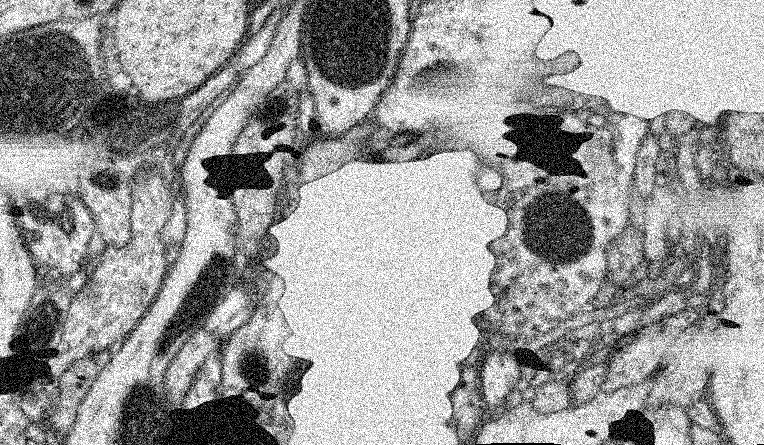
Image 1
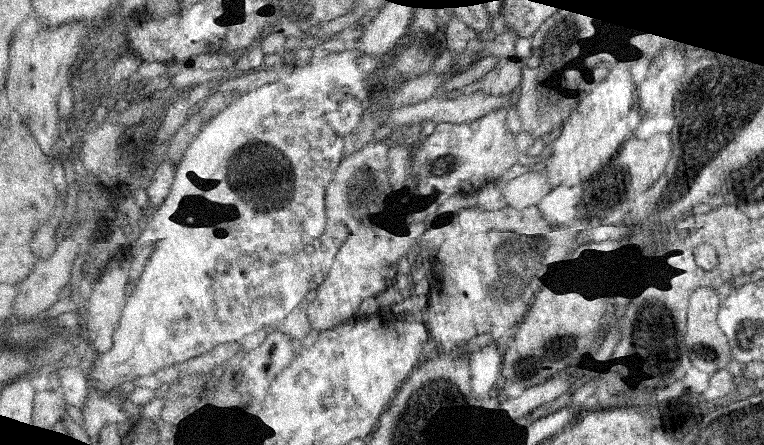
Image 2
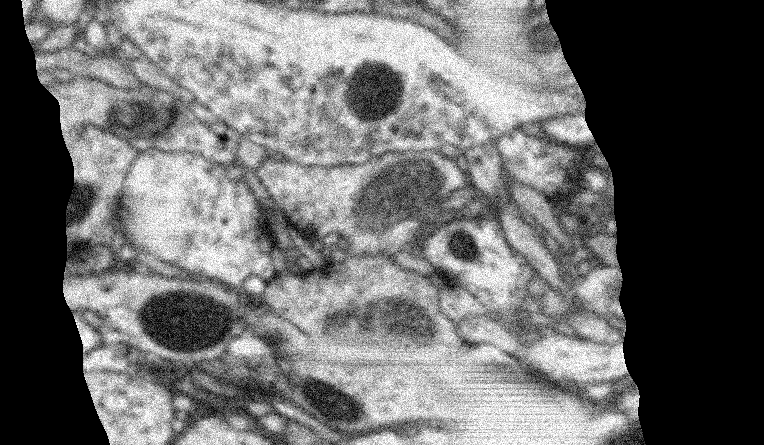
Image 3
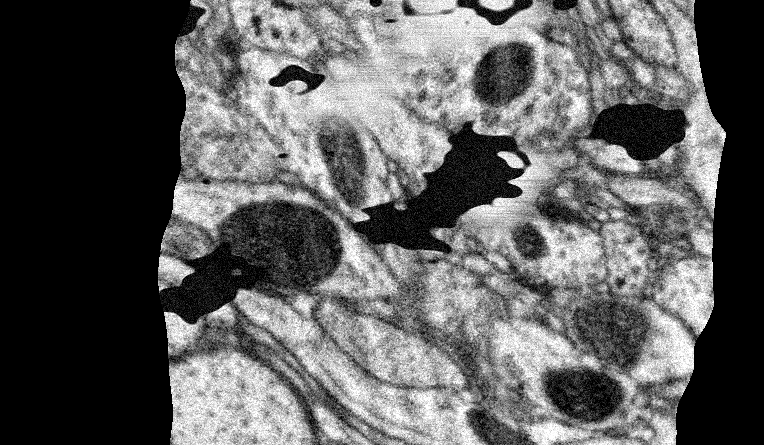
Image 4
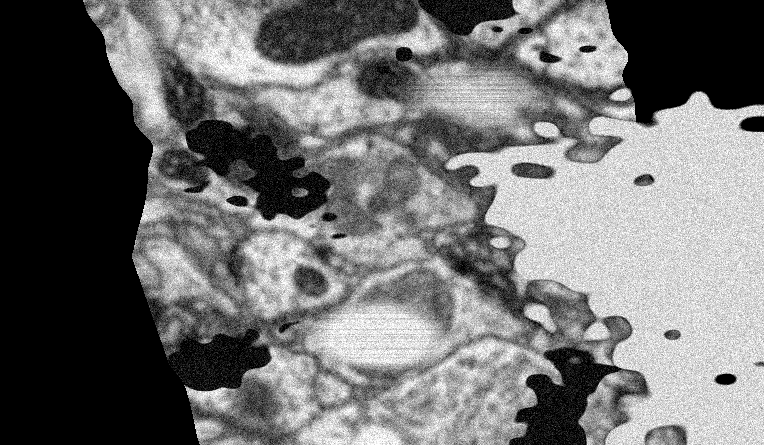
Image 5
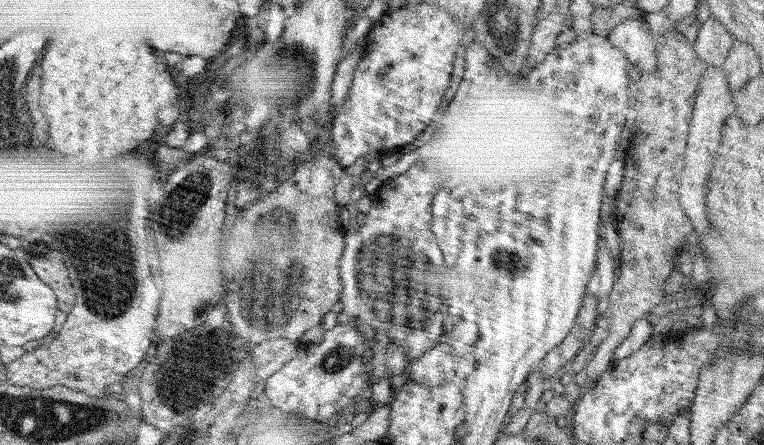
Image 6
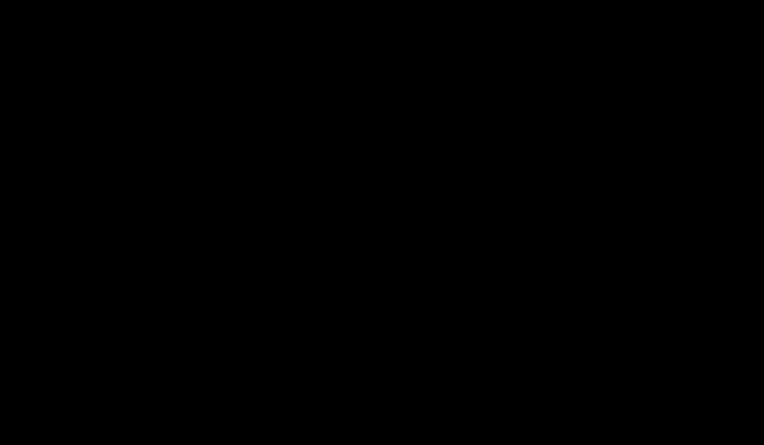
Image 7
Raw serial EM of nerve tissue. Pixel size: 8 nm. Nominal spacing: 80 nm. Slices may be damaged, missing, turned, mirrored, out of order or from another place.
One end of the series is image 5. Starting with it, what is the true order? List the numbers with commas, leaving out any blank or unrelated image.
5, 6, 3, 2, 1, 4

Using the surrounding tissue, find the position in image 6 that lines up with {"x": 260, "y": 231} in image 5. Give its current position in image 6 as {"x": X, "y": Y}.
{"x": 269, "y": 395}

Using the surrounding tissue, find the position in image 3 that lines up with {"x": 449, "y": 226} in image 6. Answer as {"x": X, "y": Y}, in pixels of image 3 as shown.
{"x": 342, "y": 151}

